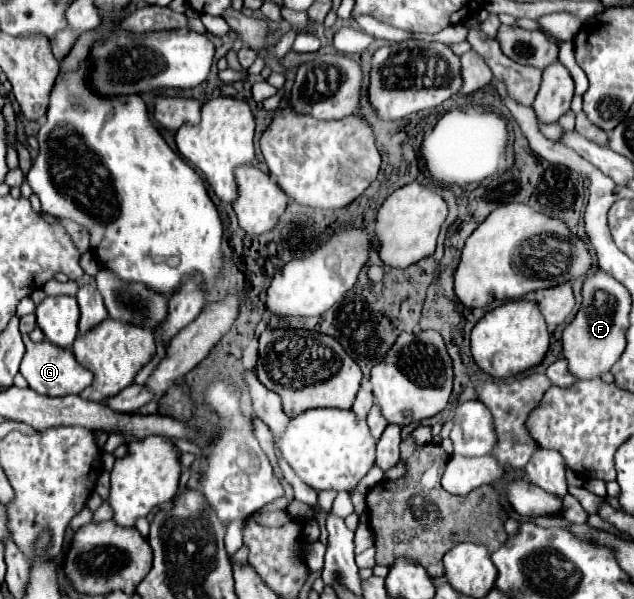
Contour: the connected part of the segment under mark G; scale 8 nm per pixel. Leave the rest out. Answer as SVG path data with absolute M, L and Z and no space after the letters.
M22 334L24 344L26 344L26 354L20 364L20 374L26 378L28 386L46 396L68 396L68 394L80 394L86 386L92 382L92 372L80 366L74 358L74 354L66 348L54 346L52 342L32 342L28 334Z

